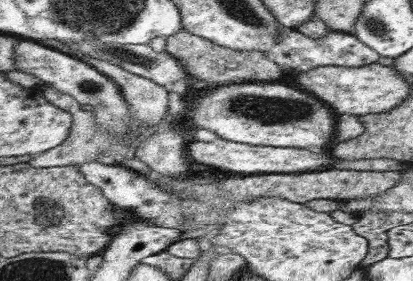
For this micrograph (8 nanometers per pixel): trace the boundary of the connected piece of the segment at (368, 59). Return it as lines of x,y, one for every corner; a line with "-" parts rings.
284,28
281,31
280,40
273,47
270,47
268,55
274,57
278,65
288,70
298,72
310,71
310,69
322,68
325,66
356,68
370,65
376,62
379,53
370,49
353,33
326,32
322,37
309,38
301,34
297,29

